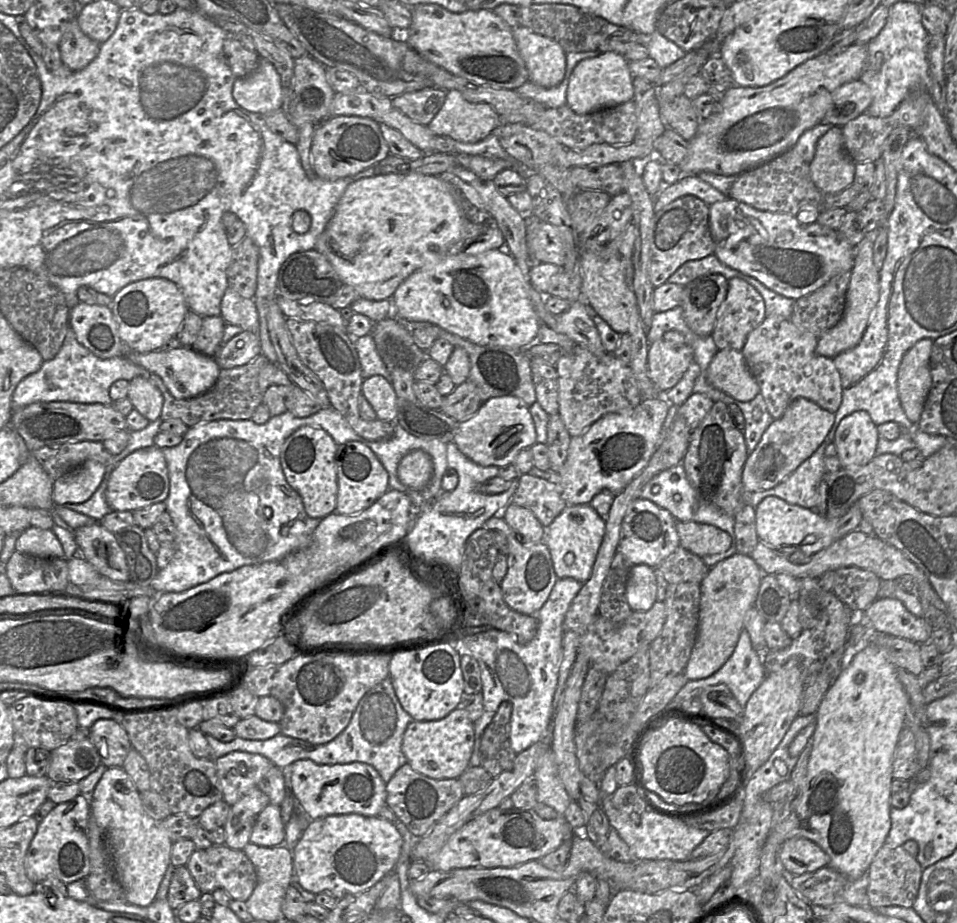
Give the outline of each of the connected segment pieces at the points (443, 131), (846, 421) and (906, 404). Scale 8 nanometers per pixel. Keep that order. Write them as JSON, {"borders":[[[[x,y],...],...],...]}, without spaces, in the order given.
{"borders":[[[[447,91],[446,99],[427,125],[436,136],[477,143],[502,125],[500,116],[486,103],[472,103],[460,91]]],[[[858,410],[845,416],[834,437],[842,468],[867,464],[875,455],[878,429],[867,411]]],[[[918,340],[903,356],[898,370],[901,406],[908,419],[917,424],[932,385],[930,355],[933,340]]]]}

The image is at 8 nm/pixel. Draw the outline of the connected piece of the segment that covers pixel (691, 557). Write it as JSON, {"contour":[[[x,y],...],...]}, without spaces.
{"contour":[[[681,545],[654,569],[661,572],[669,584],[701,583],[710,570],[701,557]]]}

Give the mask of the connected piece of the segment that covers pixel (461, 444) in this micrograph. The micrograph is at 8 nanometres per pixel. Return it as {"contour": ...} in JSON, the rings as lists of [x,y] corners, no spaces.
{"contour":[[[496,396],[483,402],[474,415],[459,422],[453,442],[473,462],[500,468],[513,464],[520,450],[536,443],[536,431],[529,408],[520,398]]]}

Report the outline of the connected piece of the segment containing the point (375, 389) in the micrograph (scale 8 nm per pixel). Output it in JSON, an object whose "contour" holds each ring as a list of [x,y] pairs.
{"contour":[[[380,375],[364,379],[361,394],[374,409],[378,420],[395,423],[397,417],[396,393],[388,380]]]}

